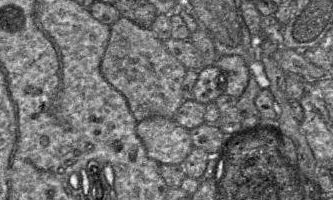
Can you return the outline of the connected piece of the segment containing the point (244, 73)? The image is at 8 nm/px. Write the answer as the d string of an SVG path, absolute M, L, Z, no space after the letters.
M239 55L220 56L214 62L226 74L224 93L239 99L248 85L253 68Z

